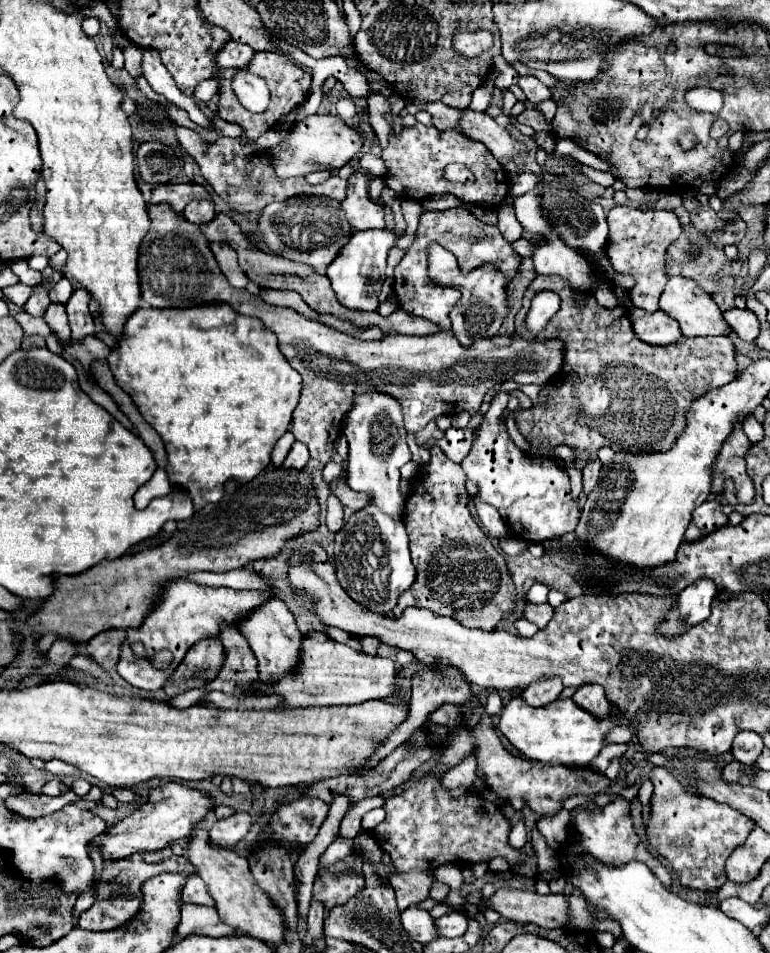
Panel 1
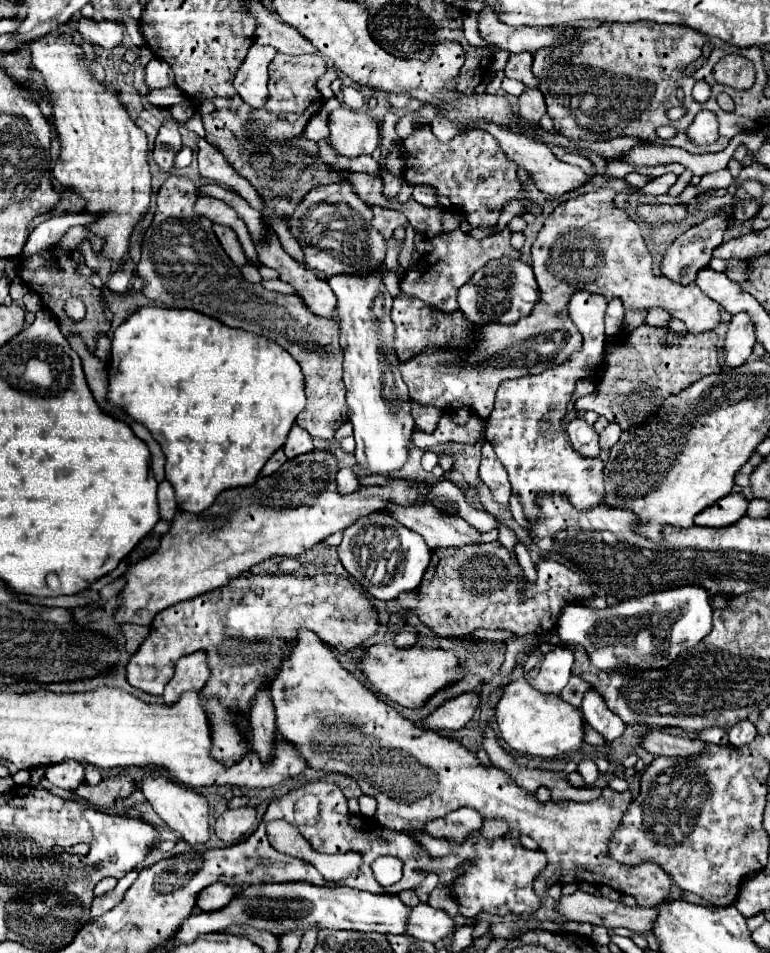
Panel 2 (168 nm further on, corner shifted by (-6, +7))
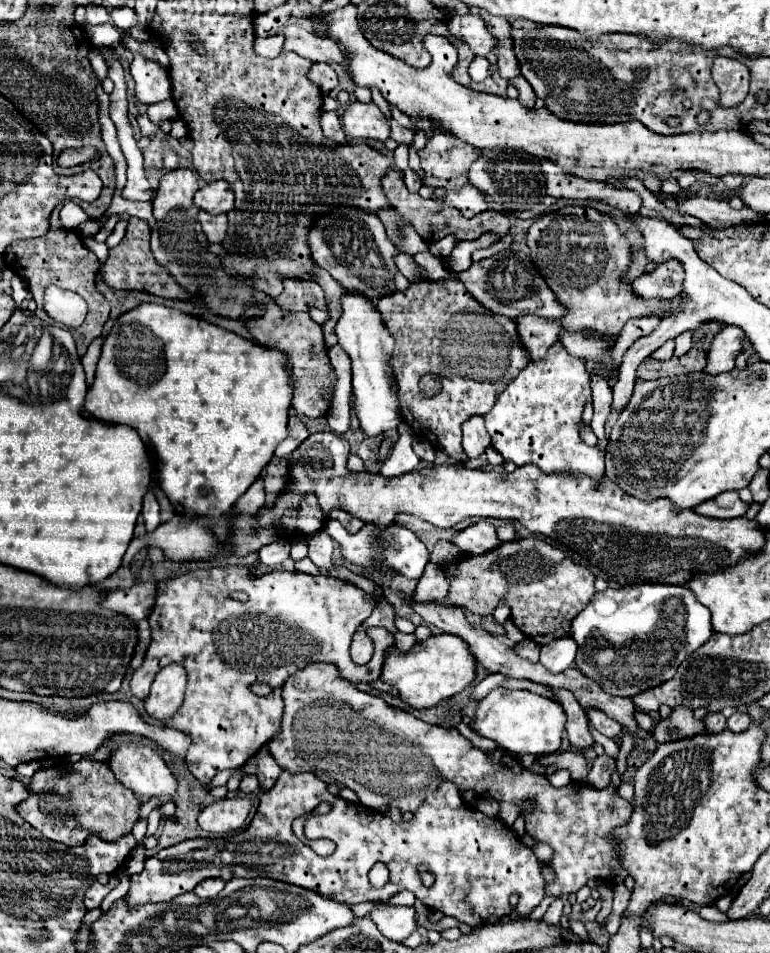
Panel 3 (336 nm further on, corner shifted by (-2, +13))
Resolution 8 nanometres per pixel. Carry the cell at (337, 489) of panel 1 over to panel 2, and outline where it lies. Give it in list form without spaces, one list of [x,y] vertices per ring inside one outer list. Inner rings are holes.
[[[388,504],[386,512],[390,516],[394,516],[406,528],[418,532],[426,540],[426,544],[430,546],[430,550],[434,550],[434,548],[450,548],[450,546],[464,546],[464,544],[472,544],[472,542],[492,542],[492,540],[498,538],[498,530],[496,528],[490,530],[490,532],[486,532],[486,534],[482,534],[476,528],[472,528],[468,522],[464,522],[460,516],[454,516],[454,514],[448,514],[448,512],[440,512],[432,504],[422,504],[422,506]]]

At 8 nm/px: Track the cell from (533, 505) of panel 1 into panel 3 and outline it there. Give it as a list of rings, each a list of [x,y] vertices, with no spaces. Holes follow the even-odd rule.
[[[556,342],[550,346],[542,360],[530,362],[518,374],[518,378],[508,384],[508,388],[498,396],[494,408],[484,416],[485,426],[492,436],[492,446],[502,454],[504,460],[514,462],[516,466],[538,464],[546,474],[586,474],[600,482],[604,476],[604,454],[598,448],[586,446],[580,438],[580,418],[588,400],[592,400],[592,390],[584,362],[580,358],[566,354],[566,348],[560,346],[560,342]]]

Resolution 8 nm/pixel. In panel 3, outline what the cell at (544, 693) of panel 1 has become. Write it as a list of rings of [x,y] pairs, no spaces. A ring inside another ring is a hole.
[[[566,636],[566,638],[556,638],[554,642],[548,642],[540,648],[540,662],[554,674],[566,670],[572,666],[574,656],[576,656],[576,642]]]

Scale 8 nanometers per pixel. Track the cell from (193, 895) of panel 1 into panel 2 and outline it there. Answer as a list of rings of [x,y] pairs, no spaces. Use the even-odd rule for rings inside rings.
[[[210,884],[206,886],[198,898],[196,898],[196,908],[202,912],[214,912],[218,908],[224,908],[226,904],[230,904],[230,900],[234,898],[234,886],[226,886],[226,884]]]

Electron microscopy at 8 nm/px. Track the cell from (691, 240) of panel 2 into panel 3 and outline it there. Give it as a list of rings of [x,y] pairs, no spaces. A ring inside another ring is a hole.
[[[666,262],[666,266],[658,266],[652,274],[642,274],[632,282],[632,292],[638,298],[668,298],[672,300],[682,288],[682,266],[678,262]]]

